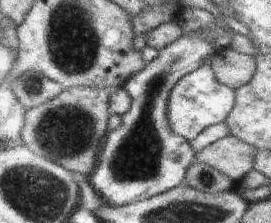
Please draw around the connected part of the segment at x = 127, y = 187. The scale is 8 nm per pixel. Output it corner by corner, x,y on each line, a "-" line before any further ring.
198,30
189,36
181,35
124,84
132,104
128,112
122,114
120,126
106,134
98,152
98,162
89,177
90,186
106,200
106,204
126,206
165,194
184,182
186,170
195,163
192,146
172,132
166,108
178,80
198,70
208,56
215,54
216,48
203,38
203,34

